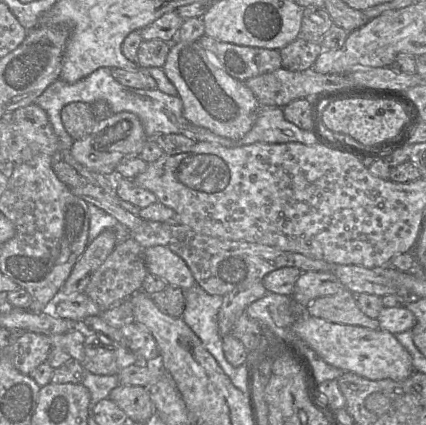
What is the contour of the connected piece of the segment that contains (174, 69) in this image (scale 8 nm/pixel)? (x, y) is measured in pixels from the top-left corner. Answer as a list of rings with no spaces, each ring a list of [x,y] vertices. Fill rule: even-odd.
[[[199,40],[174,42],[163,71],[183,103],[183,116],[192,124],[232,140],[241,139],[253,127],[260,104],[244,82],[233,78],[212,59]]]

